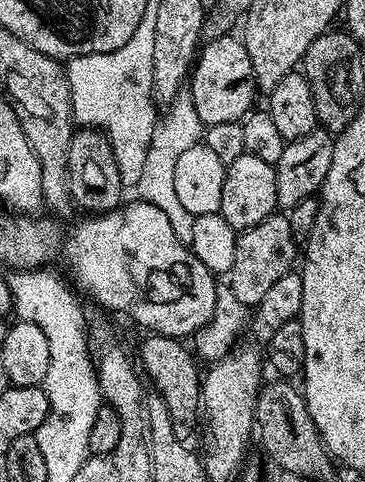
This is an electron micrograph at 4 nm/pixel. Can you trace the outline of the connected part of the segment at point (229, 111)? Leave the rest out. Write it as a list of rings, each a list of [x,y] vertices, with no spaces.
[[[230,33],[202,44],[189,74],[189,94],[200,120],[207,127],[221,125],[221,121],[240,122],[256,106],[253,65],[249,65],[249,53],[245,53],[238,34]]]

